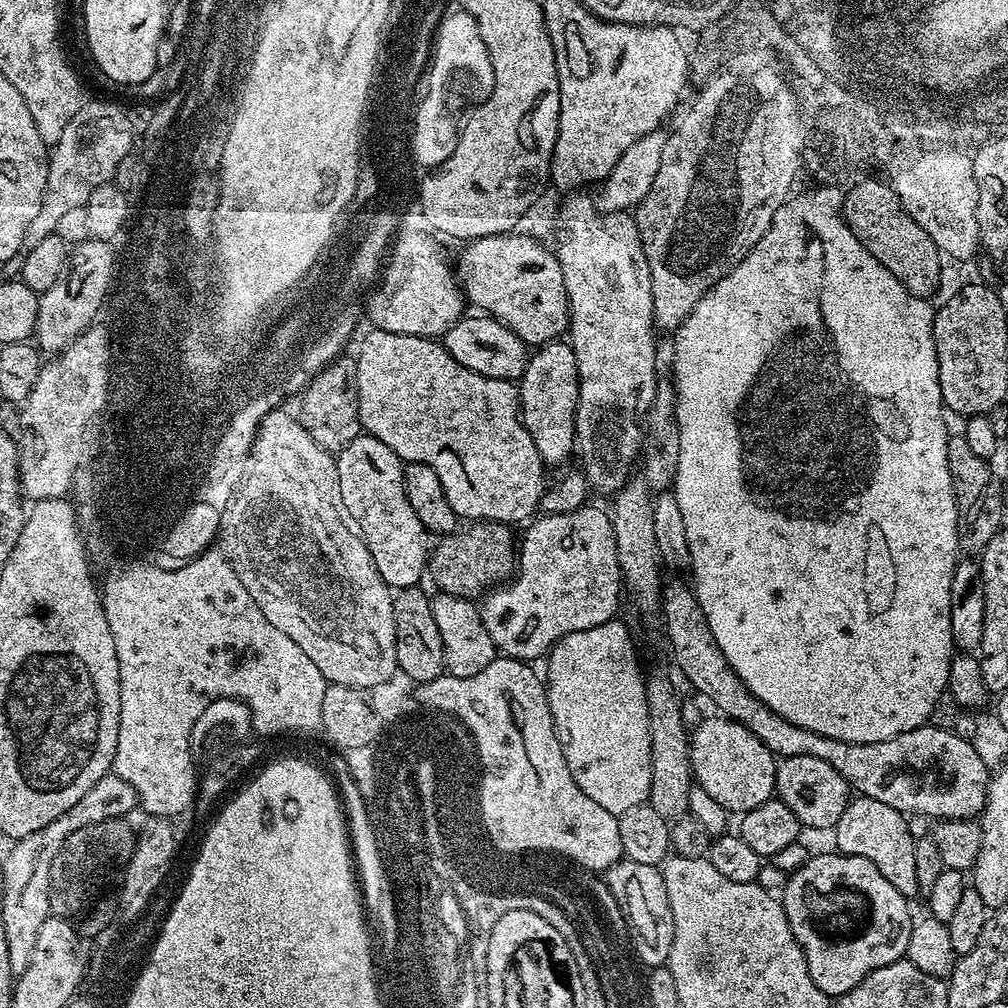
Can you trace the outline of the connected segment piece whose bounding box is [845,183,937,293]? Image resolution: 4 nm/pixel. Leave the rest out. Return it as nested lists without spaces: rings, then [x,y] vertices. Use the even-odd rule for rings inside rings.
[[[862,184],[855,191],[851,190],[845,204],[848,220],[851,220],[856,236],[872,249],[884,264],[888,264],[913,291],[935,293],[937,286],[933,283],[936,280],[934,244],[898,209],[899,204],[892,192],[880,187],[880,184]]]

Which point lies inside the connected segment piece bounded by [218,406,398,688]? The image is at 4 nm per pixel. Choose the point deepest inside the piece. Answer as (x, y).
(285, 531)

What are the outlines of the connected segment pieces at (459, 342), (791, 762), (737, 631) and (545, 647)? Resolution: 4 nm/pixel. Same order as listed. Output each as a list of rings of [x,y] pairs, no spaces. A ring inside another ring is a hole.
[[[487,314],[465,315],[457,320],[454,326],[450,326],[442,337],[445,348],[451,350],[454,362],[466,366],[466,370],[477,372],[479,376],[486,378],[498,378],[499,380],[519,381],[524,375],[528,358],[529,349],[524,341],[514,334],[502,322],[495,320],[493,316]]]
[[[783,757],[776,766],[776,790],[775,795],[798,818],[798,822],[805,829],[828,828],[835,829],[838,818],[842,818],[842,810],[846,810],[850,799],[850,789],[846,778],[830,766],[830,762],[822,762],[822,758],[798,758]]]
[[[824,186],[812,188],[809,192],[797,191],[791,197],[790,206],[782,207],[778,214],[774,214],[773,224],[777,228],[772,228],[770,238],[759,248],[754,258],[746,262],[738,270],[738,274],[733,274],[729,281],[715,285],[703,298],[690,310],[690,314],[680,323],[680,327],[675,329],[674,336],[676,341],[672,344],[672,373],[671,379],[676,385],[676,425],[680,431],[680,449],[678,450],[678,470],[674,481],[674,492],[680,497],[676,502],[680,505],[680,524],[684,527],[684,540],[688,543],[688,560],[692,563],[692,580],[694,591],[702,610],[706,614],[706,622],[710,622],[714,638],[726,654],[726,662],[738,674],[742,682],[757,696],[770,710],[782,714],[786,722],[794,722],[794,726],[803,726],[806,730],[814,730],[814,734],[826,734],[826,738],[838,738],[842,742],[886,742],[906,730],[921,728],[923,724],[929,723],[932,718],[932,711],[938,702],[938,698],[948,687],[948,675],[950,674],[950,662],[954,655],[954,645],[950,634],[950,594],[952,593],[952,579],[960,543],[958,542],[958,510],[956,509],[956,499],[952,489],[952,479],[950,478],[950,466],[946,462],[946,446],[950,429],[944,425],[946,409],[942,390],[938,382],[938,358],[936,357],[936,347],[932,334],[932,317],[934,315],[933,306],[920,304],[920,300],[912,300],[852,236],[848,236],[848,228],[836,220],[836,211],[832,207],[840,196],[836,192],[829,192]]]
[[[583,506],[569,513],[544,514],[525,527],[529,528],[524,532],[524,541],[519,541],[518,567],[510,583],[492,588],[479,605],[480,617],[497,653],[511,660],[536,662],[539,656],[540,659],[547,657],[552,645],[557,644],[566,634],[600,626],[619,613],[616,611],[620,608],[622,577],[612,517],[605,509],[603,512],[600,508],[590,507]]]

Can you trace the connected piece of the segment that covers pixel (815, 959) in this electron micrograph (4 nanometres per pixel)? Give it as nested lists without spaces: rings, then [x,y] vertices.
[[[829,850],[821,856],[809,855],[808,860],[785,880],[788,881],[782,895],[784,913],[798,946],[802,946],[810,978],[814,978],[814,986],[818,986],[818,990],[838,998],[858,986],[874,970],[905,959],[914,916],[908,913],[909,901],[898,894],[886,878],[882,878],[874,862],[866,862],[866,858],[857,856],[841,856],[839,852]]]

